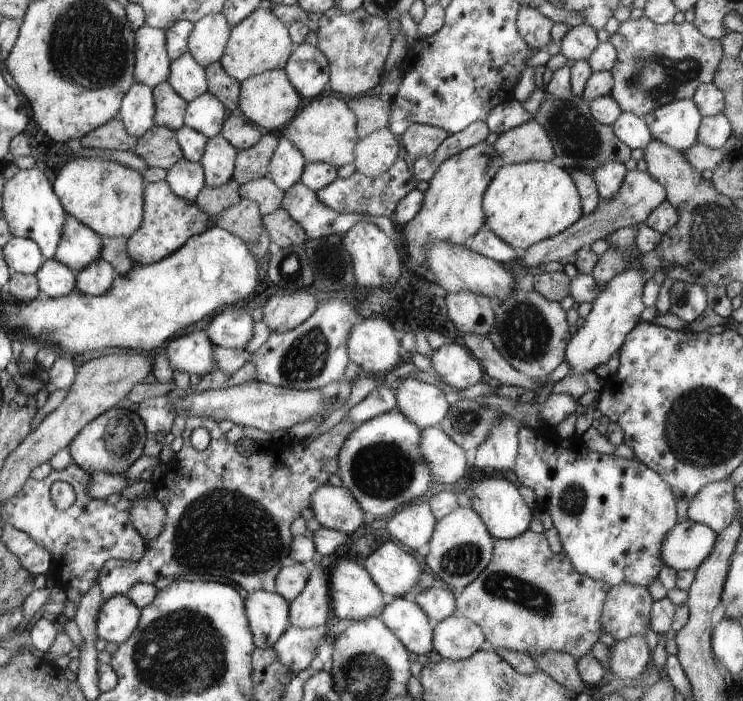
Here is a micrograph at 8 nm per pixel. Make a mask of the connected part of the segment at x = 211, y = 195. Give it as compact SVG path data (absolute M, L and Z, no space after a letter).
M234 179L219 187L209 187L205 184L195 202L200 209L216 218L223 210L230 209L232 205L244 199L240 194L240 187Z

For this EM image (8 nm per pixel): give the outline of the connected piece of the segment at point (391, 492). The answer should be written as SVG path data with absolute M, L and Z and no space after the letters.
M394 410L358 424L344 441L336 473L367 515L390 517L428 492L434 476L420 450L423 434L423 428Z

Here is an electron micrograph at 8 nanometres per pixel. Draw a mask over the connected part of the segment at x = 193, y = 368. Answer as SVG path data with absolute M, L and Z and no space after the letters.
M199 326L188 334L170 340L166 346L166 356L173 371L205 375L216 369L212 348L213 342Z

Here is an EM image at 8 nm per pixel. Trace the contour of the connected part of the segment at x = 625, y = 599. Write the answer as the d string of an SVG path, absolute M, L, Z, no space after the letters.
M628 583L614 585L604 606L602 622L604 632L616 641L623 641L637 634L646 636L650 624L652 597L647 588Z

